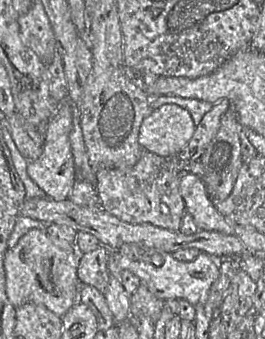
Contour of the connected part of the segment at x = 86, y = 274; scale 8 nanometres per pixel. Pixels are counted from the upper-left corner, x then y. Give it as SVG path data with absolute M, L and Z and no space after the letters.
M103 245L93 251L81 253L77 267L77 276L81 284L88 284L100 292L109 284L108 261L110 250Z

